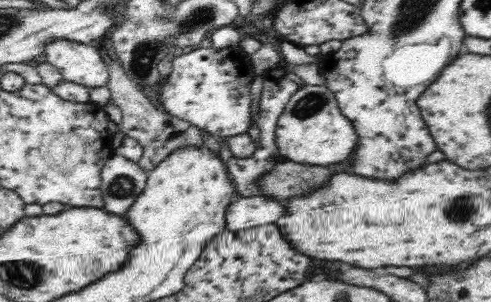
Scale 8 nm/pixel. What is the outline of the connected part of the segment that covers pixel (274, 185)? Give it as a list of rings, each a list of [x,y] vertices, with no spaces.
[[[285,160],[260,177],[261,195],[288,200],[317,191],[328,183],[332,173],[326,166],[312,166]]]

